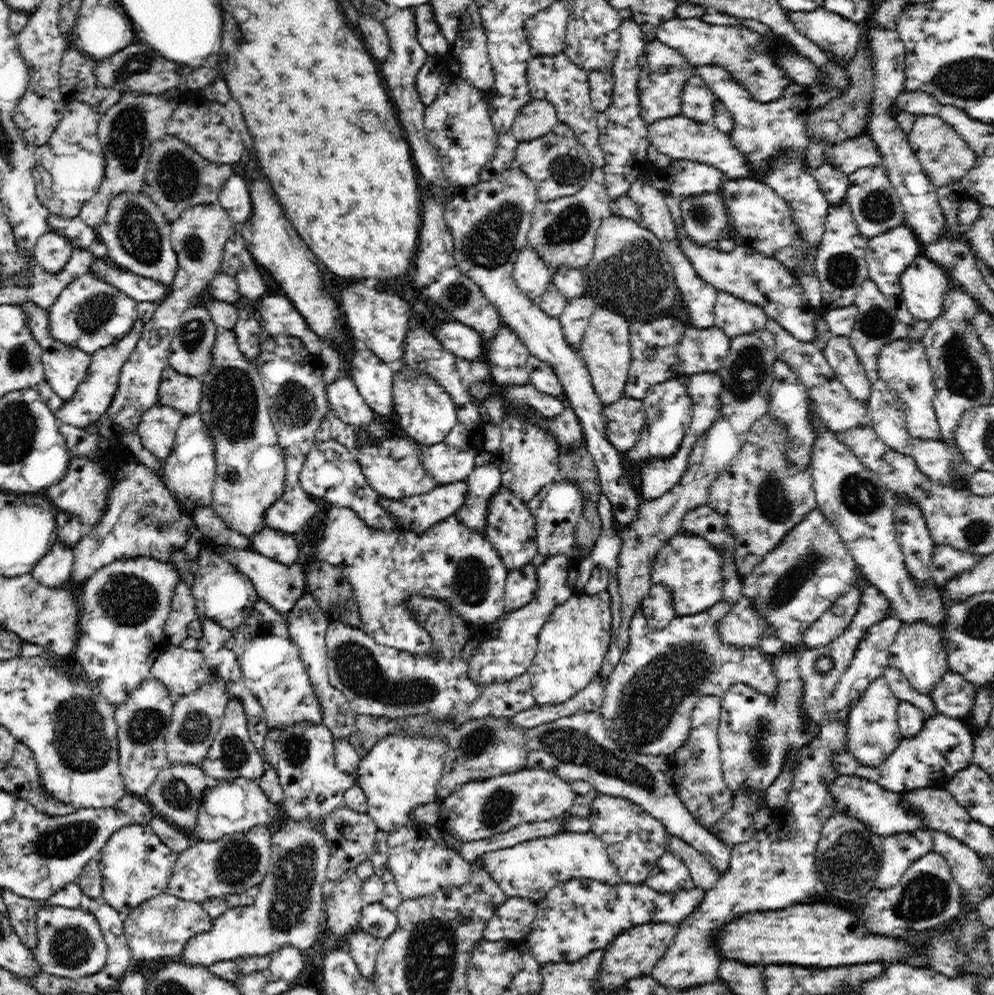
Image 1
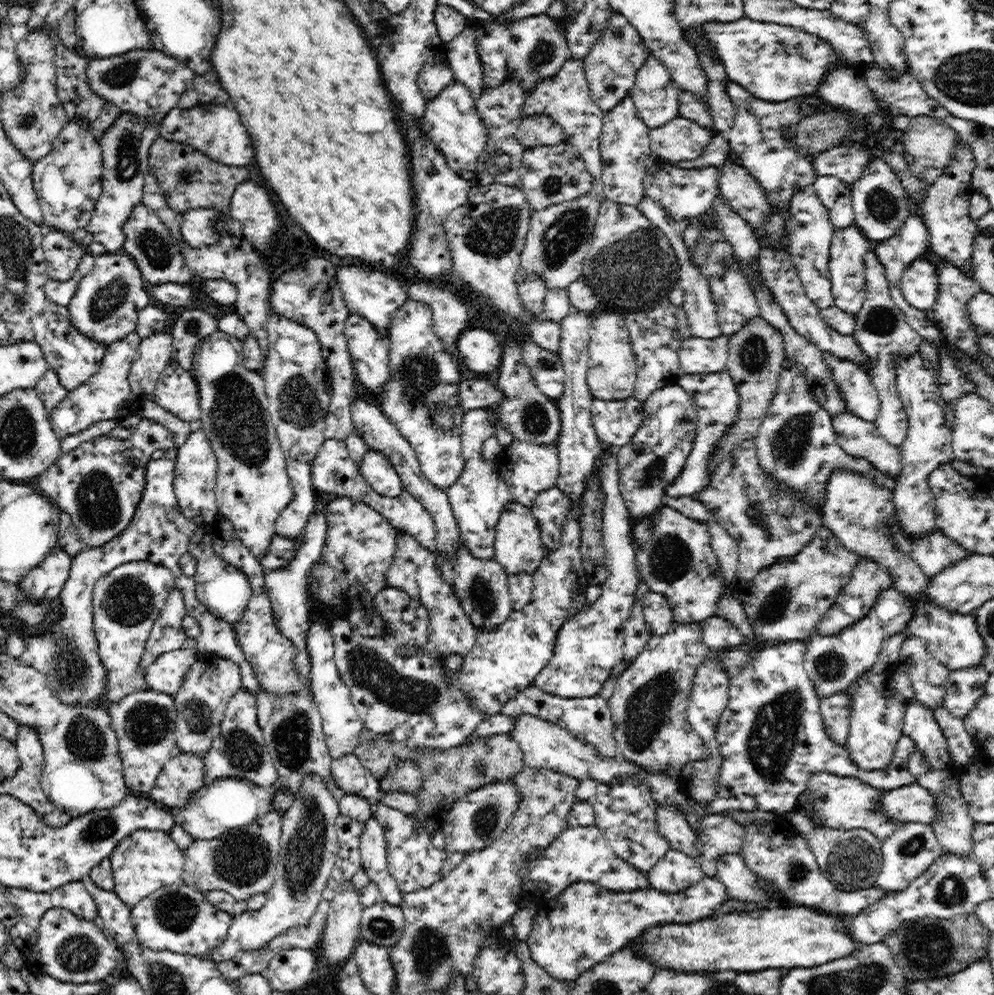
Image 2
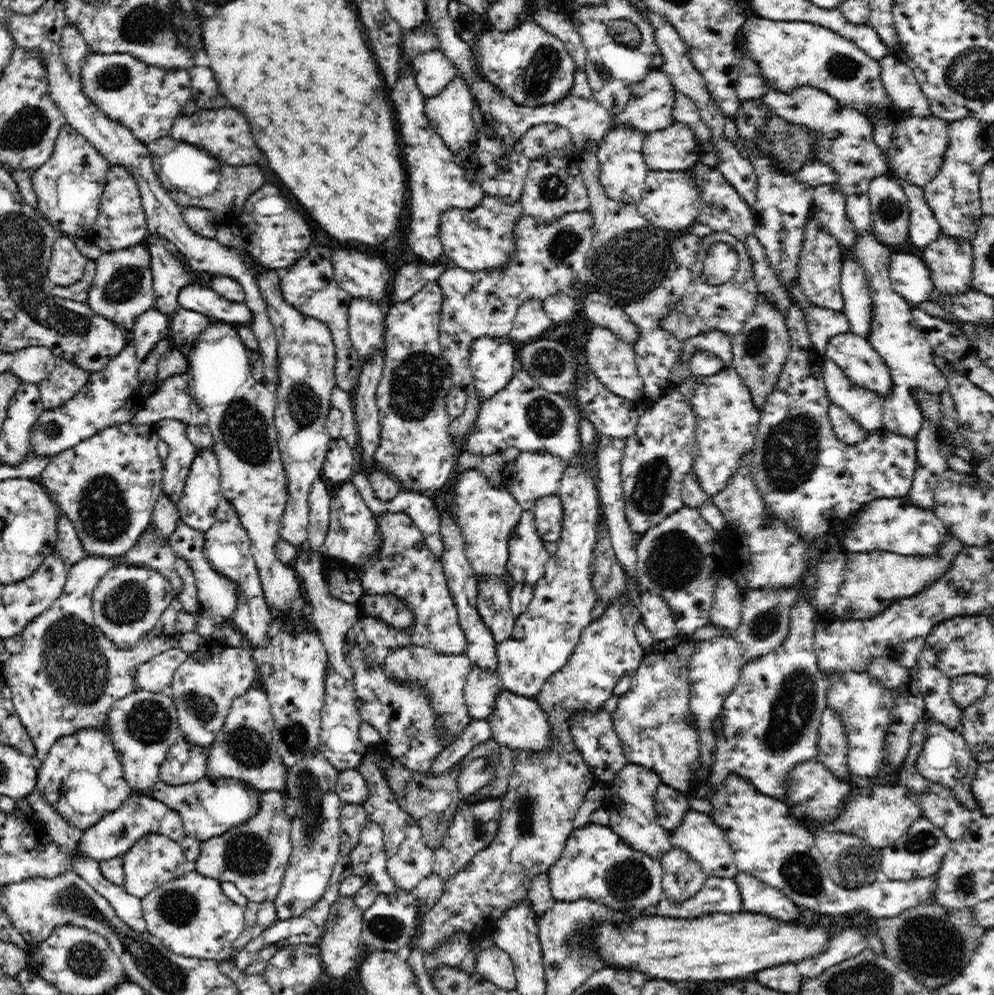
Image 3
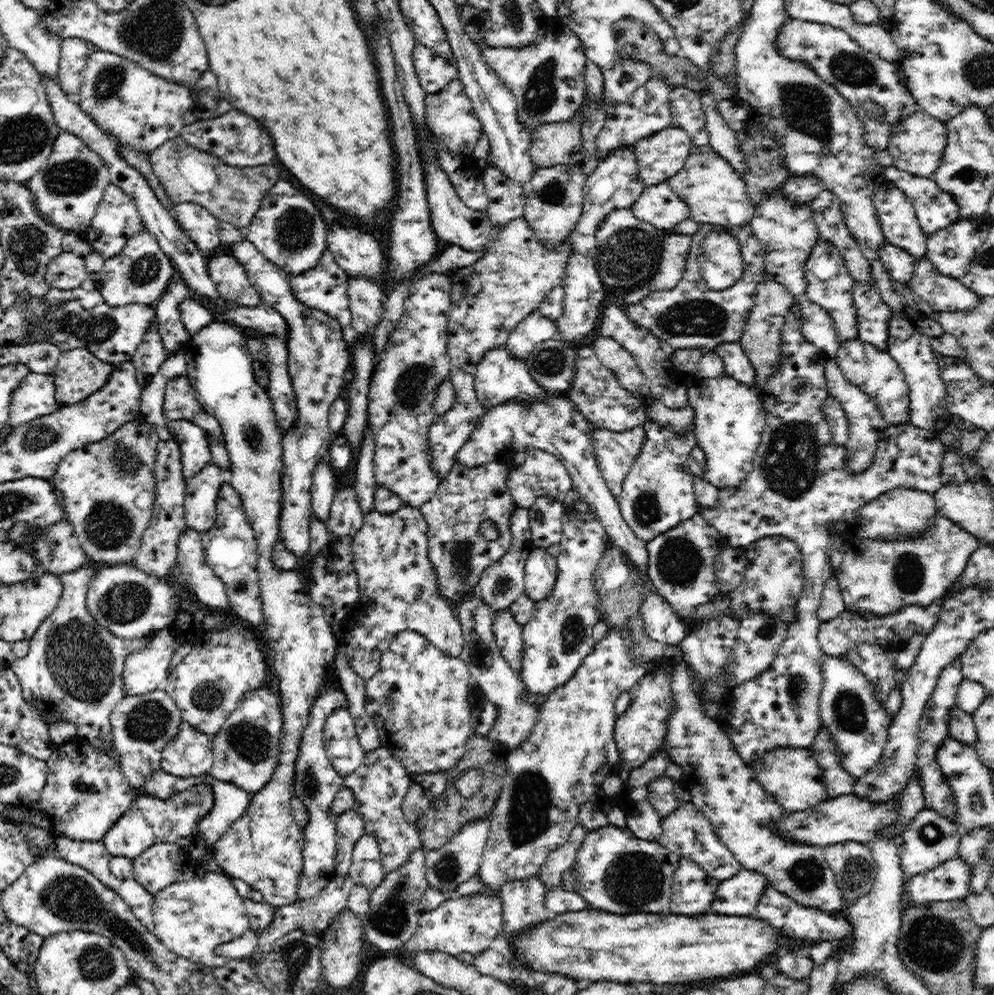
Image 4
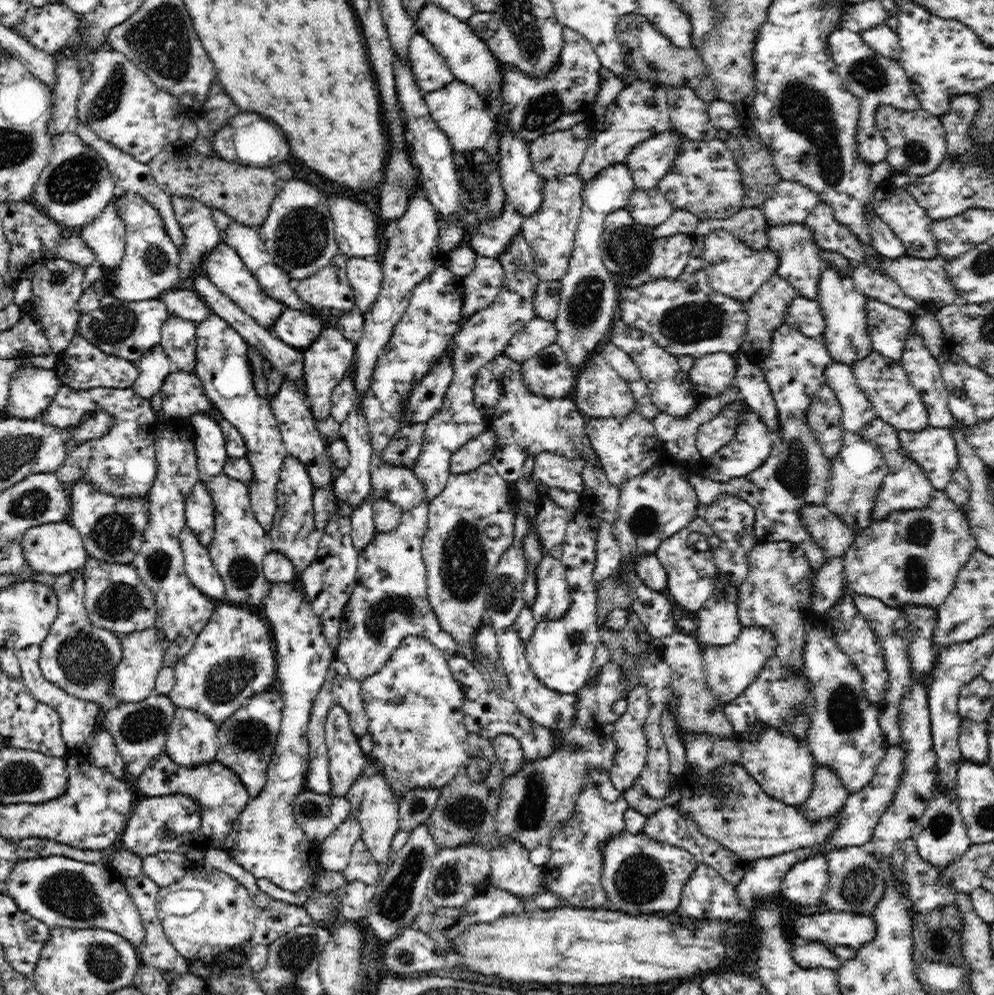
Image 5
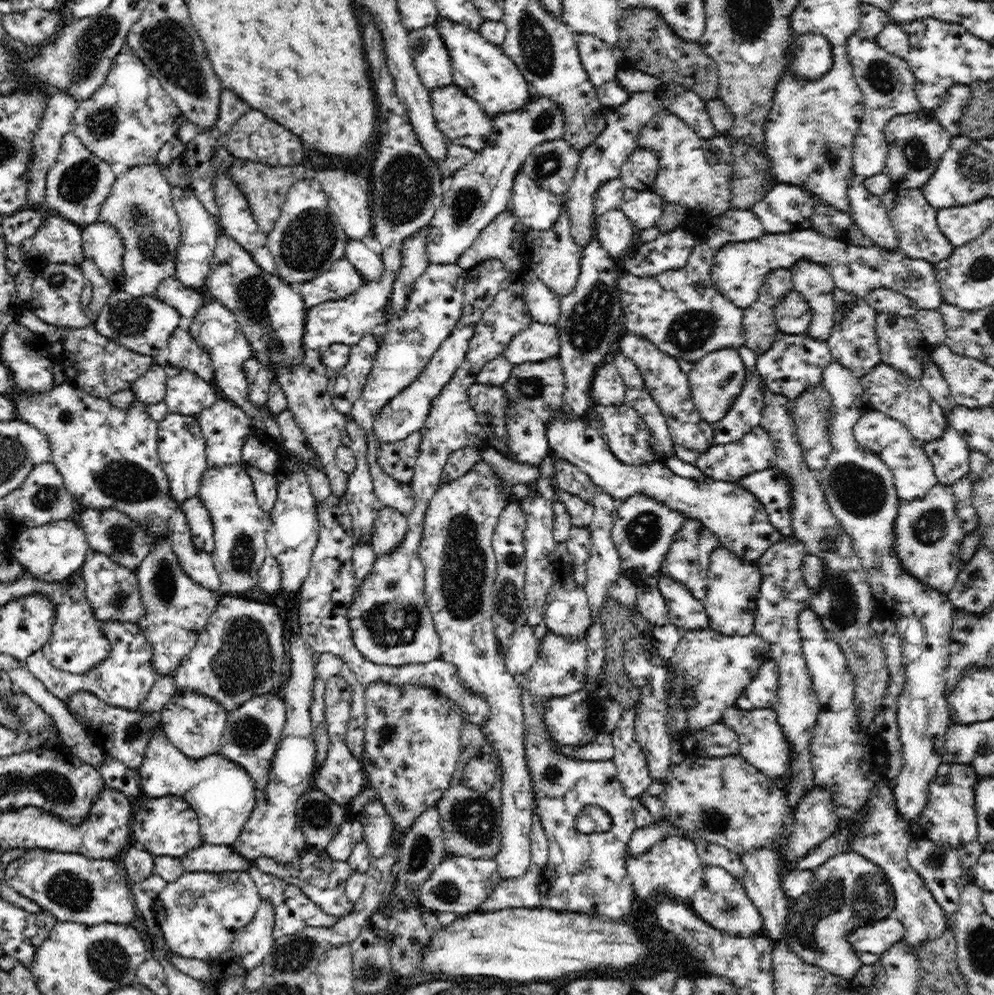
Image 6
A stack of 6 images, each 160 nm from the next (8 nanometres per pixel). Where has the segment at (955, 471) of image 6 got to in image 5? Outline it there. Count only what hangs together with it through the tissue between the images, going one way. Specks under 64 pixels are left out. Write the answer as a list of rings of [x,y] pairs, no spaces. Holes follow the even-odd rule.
[[[928,425],[926,430],[920,432],[909,432],[908,430],[898,431],[900,439],[900,449],[904,457],[908,457],[914,462],[918,462],[928,481],[932,483],[935,491],[945,491],[946,486],[952,481],[954,471],[960,469],[958,451],[956,451],[956,441],[952,437],[951,429],[933,428]]]

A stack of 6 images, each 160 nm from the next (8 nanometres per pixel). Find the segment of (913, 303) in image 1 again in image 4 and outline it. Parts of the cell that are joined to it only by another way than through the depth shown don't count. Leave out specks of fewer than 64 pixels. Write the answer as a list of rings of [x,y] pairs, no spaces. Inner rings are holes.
[[[886,243],[880,248],[879,257],[896,282],[905,285],[910,282],[914,266],[918,261],[917,258],[906,252],[906,250],[890,243]]]

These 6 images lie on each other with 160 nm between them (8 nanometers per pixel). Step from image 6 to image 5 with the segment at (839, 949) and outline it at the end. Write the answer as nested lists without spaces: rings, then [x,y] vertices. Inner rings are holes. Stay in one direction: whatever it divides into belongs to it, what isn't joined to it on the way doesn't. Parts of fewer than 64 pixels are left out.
[[[845,846],[825,852],[823,855],[827,860],[831,884],[829,892],[824,894],[823,900],[812,911],[846,912],[860,916],[874,913],[886,890],[884,870],[879,860],[861,846]],[[813,940],[807,943],[804,946],[792,946],[792,959],[796,965],[804,969],[824,968],[834,972],[840,970],[842,961],[832,953],[832,948]]]

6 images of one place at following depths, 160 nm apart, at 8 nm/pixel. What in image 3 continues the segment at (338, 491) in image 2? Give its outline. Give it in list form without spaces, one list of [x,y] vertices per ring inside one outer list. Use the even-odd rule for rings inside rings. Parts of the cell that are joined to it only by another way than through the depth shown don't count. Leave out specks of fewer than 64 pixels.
[[[342,438],[333,439],[324,459],[321,477],[328,484],[340,486],[351,481],[357,464],[357,455],[350,449],[350,445]]]

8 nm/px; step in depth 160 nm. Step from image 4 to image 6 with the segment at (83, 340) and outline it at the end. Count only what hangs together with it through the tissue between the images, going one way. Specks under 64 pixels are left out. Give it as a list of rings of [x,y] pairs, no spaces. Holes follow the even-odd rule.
[[[115,290],[95,318],[95,329],[116,344],[144,356],[158,356],[167,348],[169,338],[180,324],[180,313],[155,295],[135,297],[122,290]]]

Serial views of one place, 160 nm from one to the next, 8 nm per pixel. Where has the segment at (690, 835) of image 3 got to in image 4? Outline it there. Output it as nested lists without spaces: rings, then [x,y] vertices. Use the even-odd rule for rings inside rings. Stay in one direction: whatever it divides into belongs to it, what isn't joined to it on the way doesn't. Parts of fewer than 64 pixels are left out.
[[[691,801],[684,802],[680,808],[676,808],[674,812],[670,812],[668,816],[662,817],[662,835],[664,835],[664,846],[675,852],[676,854],[692,859],[696,864],[700,865],[700,868],[704,870],[708,876],[715,878],[718,881],[724,881],[732,878],[741,869],[741,864],[735,859],[735,856],[728,850],[728,847],[718,838],[715,830],[712,828],[711,822],[707,816],[704,816],[700,812],[697,806]]]

